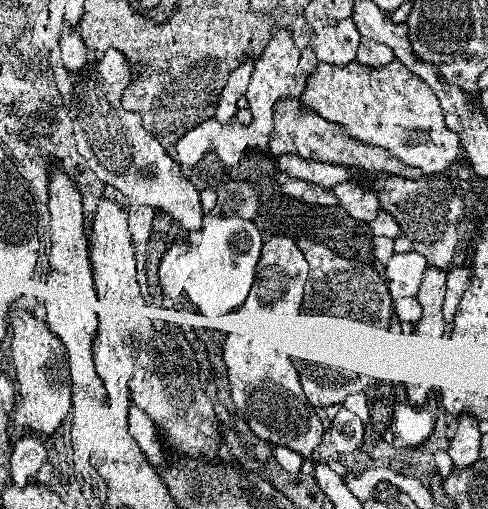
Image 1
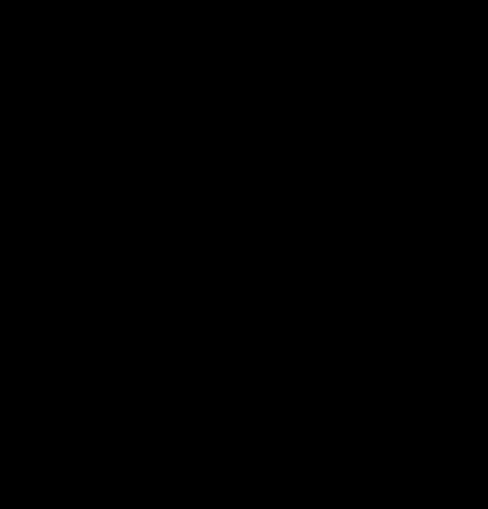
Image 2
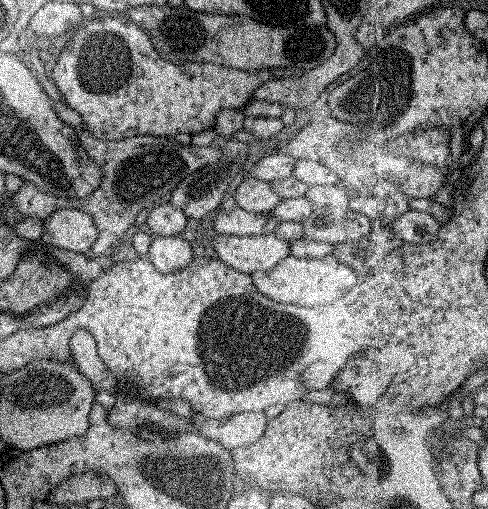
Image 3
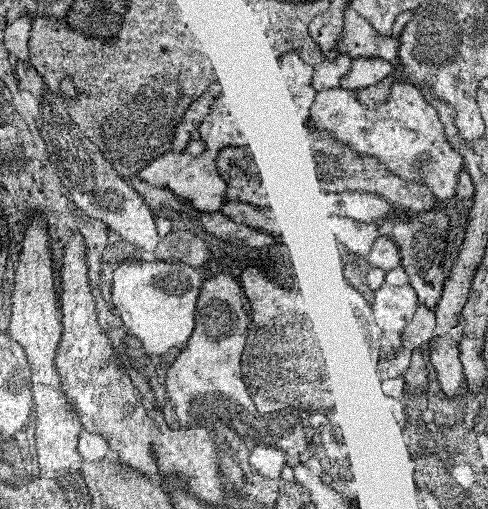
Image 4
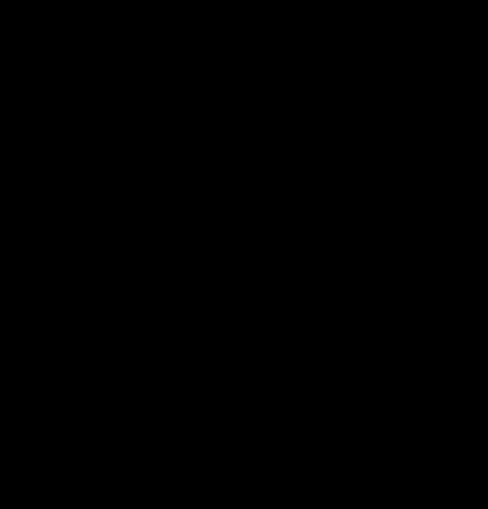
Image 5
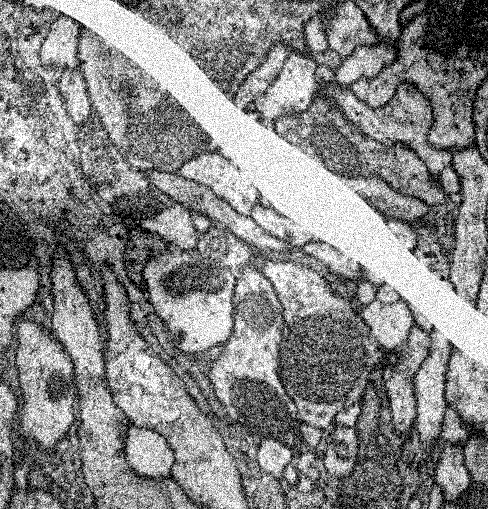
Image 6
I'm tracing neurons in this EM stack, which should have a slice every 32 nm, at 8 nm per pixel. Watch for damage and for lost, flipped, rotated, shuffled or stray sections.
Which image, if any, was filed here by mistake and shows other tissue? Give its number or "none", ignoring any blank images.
3

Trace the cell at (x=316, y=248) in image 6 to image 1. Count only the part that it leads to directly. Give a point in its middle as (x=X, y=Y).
(x=362, y=204)

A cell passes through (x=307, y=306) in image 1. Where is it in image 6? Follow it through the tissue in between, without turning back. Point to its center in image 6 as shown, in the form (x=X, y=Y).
(x=328, y=355)

